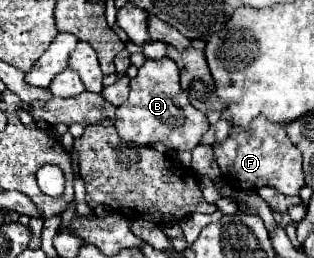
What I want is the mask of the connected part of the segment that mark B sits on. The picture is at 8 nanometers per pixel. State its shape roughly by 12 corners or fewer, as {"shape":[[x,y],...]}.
{"shape":[[167,57],[117,107],[123,141],[193,151],[209,129]]}

